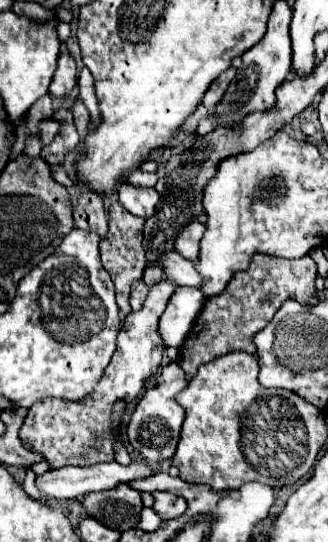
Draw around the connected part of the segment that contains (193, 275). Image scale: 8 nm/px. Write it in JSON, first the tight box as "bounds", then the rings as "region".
{"bounds":[161,251,203,289],"region":[[[177,251],[165,253],[161,259],[161,267],[165,267],[165,275],[167,279],[175,281],[177,285],[191,285],[201,289],[203,287],[203,279],[199,275],[199,271],[195,269],[195,263],[185,259],[183,255],[179,255]]]}

